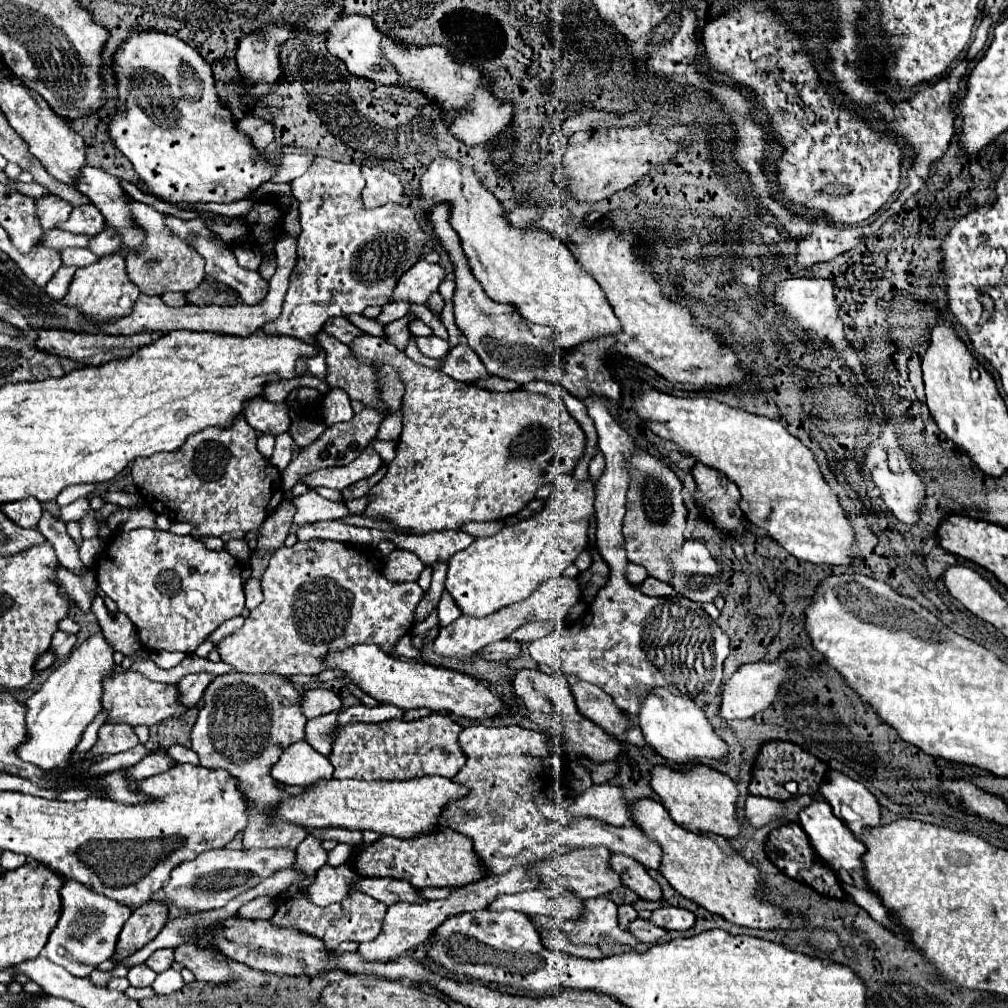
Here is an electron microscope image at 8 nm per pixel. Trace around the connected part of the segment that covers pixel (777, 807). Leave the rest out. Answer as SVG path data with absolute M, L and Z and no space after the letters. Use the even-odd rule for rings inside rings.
M750 795L744 803L744 815L752 827L762 827L768 821L784 815L784 803L768 799L768 797Z

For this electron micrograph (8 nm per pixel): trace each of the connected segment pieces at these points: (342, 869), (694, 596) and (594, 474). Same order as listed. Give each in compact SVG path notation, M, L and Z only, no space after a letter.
M340 865L340 867L320 867L316 873L314 883L308 887L308 897L312 903L324 907L336 901L342 901L350 891L352 883L358 881L360 875L350 869L350 865Z
M686 539L678 549L670 551L666 561L670 561L670 569L674 573L670 587L680 595L696 603L704 603L714 601L720 593L718 565L700 541Z
M596 453L594 459L590 461L590 477L594 481L598 481L598 477L602 477L602 473L604 473L604 455Z

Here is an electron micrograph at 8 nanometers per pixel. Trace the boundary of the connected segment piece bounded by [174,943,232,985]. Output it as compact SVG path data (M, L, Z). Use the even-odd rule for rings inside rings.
M182 943L174 949L174 959L190 969L198 981L210 981L210 983L228 983L232 979L232 971L226 963L214 961L212 953L208 949L198 949L194 943Z

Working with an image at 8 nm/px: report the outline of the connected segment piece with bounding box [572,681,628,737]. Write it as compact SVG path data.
M576 681L572 685L572 695L576 699L578 711L586 717L592 719L598 727L602 727L606 733L614 737L622 737L628 723L622 711L614 705L612 697L606 695L598 685Z

